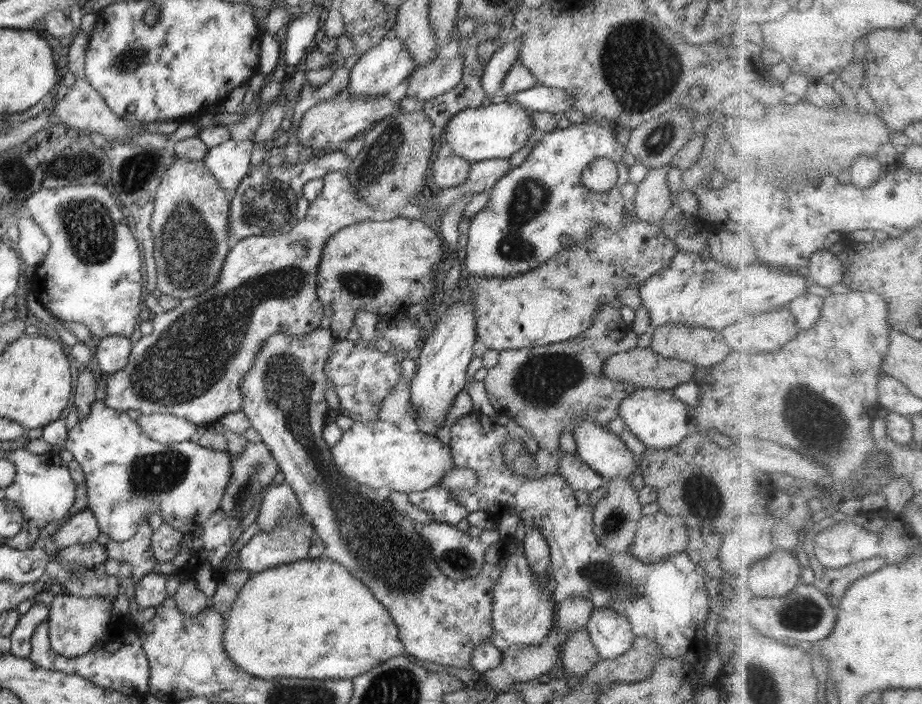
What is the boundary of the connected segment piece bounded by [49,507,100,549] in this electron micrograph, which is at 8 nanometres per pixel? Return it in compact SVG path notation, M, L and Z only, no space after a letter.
M87 507L74 514L51 536L57 548L63 549L72 544L94 542L99 535L99 526L92 511Z

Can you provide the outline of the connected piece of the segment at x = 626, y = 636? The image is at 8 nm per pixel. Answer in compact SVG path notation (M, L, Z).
M598 608L592 612L586 631L602 660L614 660L630 650L635 634L630 622L614 609Z

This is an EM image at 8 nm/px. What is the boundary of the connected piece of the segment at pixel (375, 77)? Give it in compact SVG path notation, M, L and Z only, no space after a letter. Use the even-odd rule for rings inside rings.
M391 29L376 46L359 56L359 61L350 69L347 91L353 98L386 95L392 88L396 88L398 84L409 78L410 73L417 68L414 61Z

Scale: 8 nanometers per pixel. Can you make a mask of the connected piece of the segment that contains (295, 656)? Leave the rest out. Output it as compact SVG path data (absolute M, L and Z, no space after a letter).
M306 558L253 573L226 618L222 645L227 657L244 672L264 680L351 680L390 658L409 656L398 638L400 630L390 612L366 590L366 584L354 578L345 566L328 558Z

